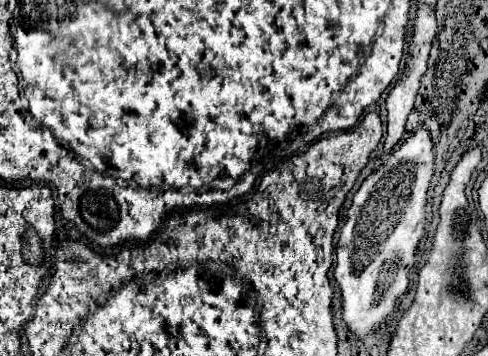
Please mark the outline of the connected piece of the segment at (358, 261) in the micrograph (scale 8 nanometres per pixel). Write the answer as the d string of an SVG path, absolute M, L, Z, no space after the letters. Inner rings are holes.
M427 128L415 130L397 150L393 150L385 164L373 172L353 196L353 206L347 212L347 222L341 228L339 242L335 246L335 270L333 278L341 290L341 318L347 328L355 334L355 338L365 338L379 330L379 326L389 318L395 308L395 302L401 294L405 294L409 284L409 270L415 264L415 252L419 240L425 236L425 202L427 188L433 176L433 142Z

